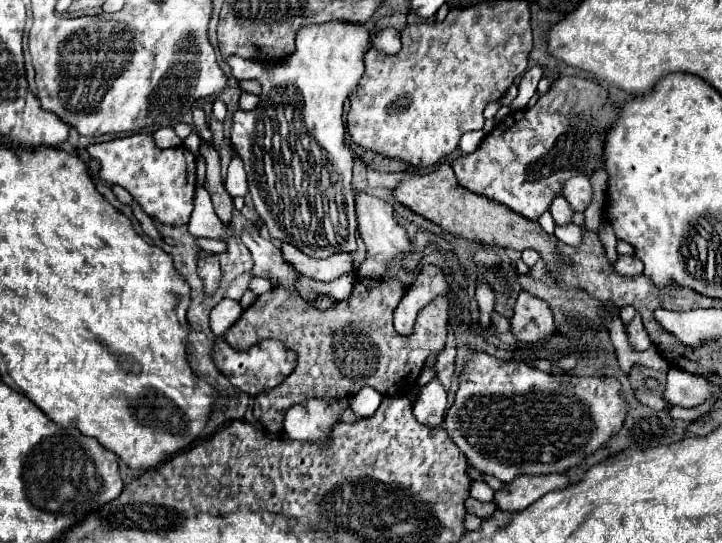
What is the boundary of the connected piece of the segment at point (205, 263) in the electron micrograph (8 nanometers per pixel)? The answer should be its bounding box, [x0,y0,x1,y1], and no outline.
[198,257,222,295]

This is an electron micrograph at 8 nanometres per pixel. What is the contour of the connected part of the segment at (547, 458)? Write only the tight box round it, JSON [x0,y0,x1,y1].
[444,351,628,483]

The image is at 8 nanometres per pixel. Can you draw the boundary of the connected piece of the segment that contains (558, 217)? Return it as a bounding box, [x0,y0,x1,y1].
[550,195,576,225]

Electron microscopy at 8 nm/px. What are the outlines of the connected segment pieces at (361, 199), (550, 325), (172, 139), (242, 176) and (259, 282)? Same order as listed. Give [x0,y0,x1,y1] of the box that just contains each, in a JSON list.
[[356,193,412,279],[510,291,556,343],[154,127,182,149],[226,155,248,197],[249,277,272,295]]

